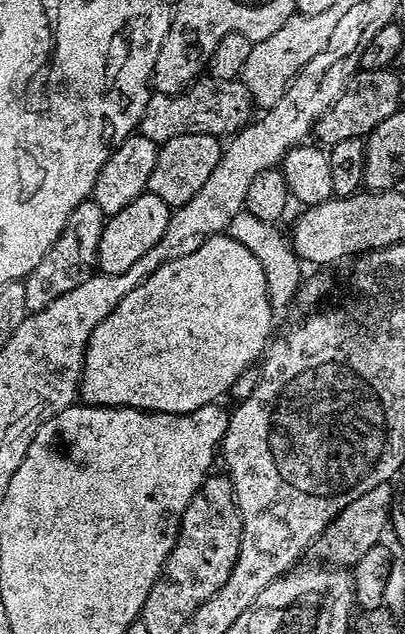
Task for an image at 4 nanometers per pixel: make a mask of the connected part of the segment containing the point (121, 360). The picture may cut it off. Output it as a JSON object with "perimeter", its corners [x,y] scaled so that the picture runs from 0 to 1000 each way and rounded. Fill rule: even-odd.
{"perimeter":[[[565,371],[521,374],[506,383],[496,383],[496,390],[486,390],[486,396],[477,396],[477,402],[457,402],[447,409],[427,409],[417,415],[388,421],[388,427],[378,427],[346,450],[328,453],[328,459],[319,459],[319,465],[309,465],[309,472],[299,472],[289,478],[289,484],[279,484],[279,491],[269,491],[269,497],[259,503],[249,503],[249,509],[240,509],[240,516],[230,516],[230,528],[220,528],[215,552],[205,555],[205,595],[195,599],[193,625],[207,639],[257,639],[291,645],[360,645],[375,651],[486,648],[486,642],[506,642],[538,634],[541,625],[568,617],[583,598],[612,587],[652,562],[674,532],[669,498],[674,498],[674,489],[664,478],[659,442],[654,427],[644,427],[644,415],[635,415],[635,407],[610,391],[595,390],[595,383],[585,383],[585,377],[575,377]]]}

